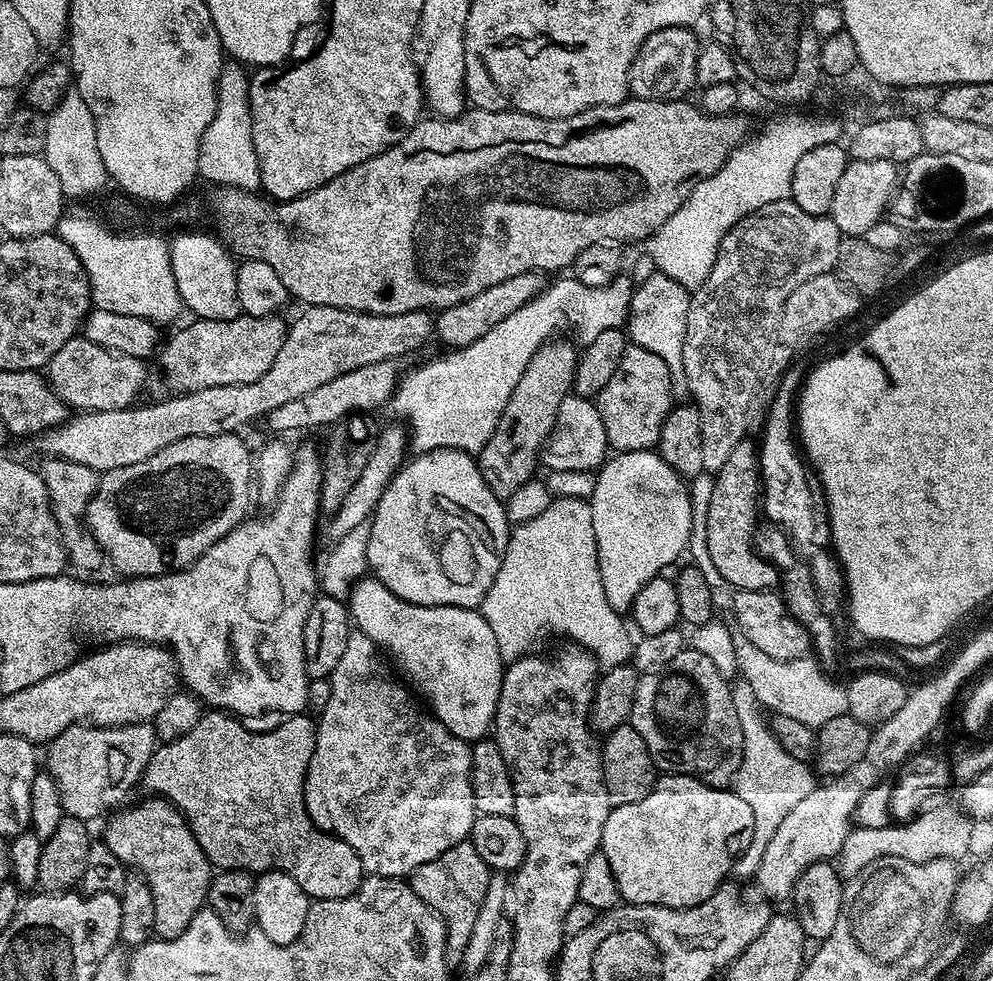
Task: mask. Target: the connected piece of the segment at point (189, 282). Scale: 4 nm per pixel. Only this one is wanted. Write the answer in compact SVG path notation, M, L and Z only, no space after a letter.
M180 232L171 237L172 269L174 282L178 286L181 305L202 320L232 320L241 315L238 302L238 282L236 281L237 261L231 252L208 234L205 238L200 232Z

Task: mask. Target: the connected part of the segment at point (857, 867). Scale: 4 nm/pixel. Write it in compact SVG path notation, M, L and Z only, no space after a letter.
M950 804L936 808L936 810L919 813L908 821L895 824L882 828L853 827L850 834L846 836L838 857L838 868L845 879L852 879L870 862L884 856L905 857L908 861L919 864L938 859L958 862L970 848L972 827L974 827L971 819L961 809L956 810Z

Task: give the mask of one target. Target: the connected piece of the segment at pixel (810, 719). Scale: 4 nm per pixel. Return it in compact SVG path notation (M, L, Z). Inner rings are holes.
M737 627L732 628L732 641L739 675L754 690L761 709L768 711L769 708L769 713L806 722L806 726L814 730L823 728L830 718L848 715L847 687L824 676L825 669L819 660L803 656L790 662L778 662L778 658L762 654L762 650L758 650L758 646L754 646L754 642L750 642L750 638Z

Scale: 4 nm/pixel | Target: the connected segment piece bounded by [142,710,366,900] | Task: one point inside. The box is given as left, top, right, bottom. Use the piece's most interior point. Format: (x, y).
(255, 780)

